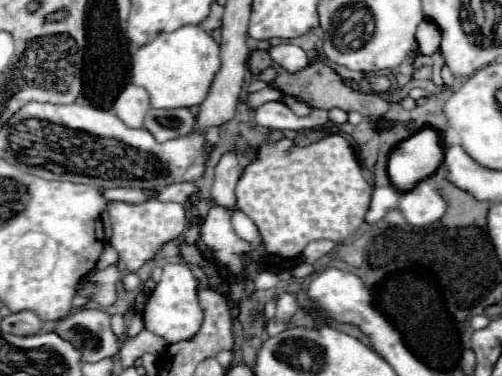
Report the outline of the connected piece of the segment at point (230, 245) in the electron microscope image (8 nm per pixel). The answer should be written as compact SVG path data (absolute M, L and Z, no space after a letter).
M214 205L200 227L202 243L212 251L216 263L228 269L230 275L238 277L244 271L244 257L250 251L250 245L228 227L228 211Z

